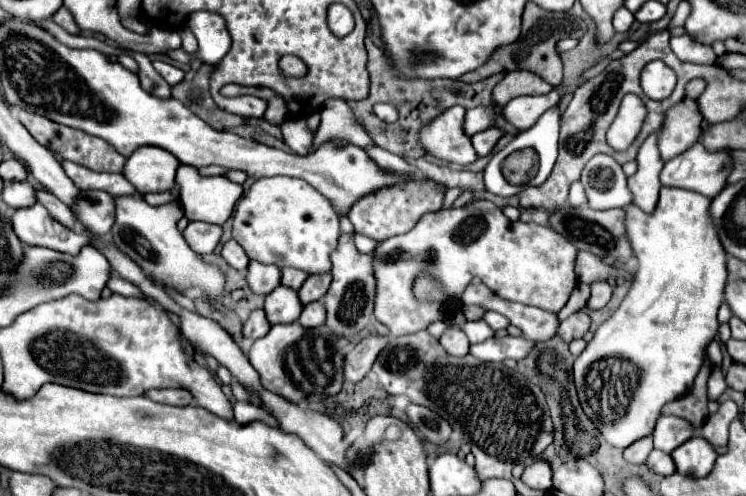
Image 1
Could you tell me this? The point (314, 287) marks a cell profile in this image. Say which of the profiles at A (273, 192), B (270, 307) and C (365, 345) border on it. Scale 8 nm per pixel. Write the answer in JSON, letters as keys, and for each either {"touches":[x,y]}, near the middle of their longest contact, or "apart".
{"A":{"touches":[319,274]},"B":{"touches":[299,299]},"C":"apart"}

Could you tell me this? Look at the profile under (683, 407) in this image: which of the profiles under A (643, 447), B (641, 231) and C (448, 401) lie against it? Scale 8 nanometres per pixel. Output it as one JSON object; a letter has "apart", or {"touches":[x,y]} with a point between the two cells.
{"A":"apart","B":{"touches":[686,392]},"C":"apart"}

